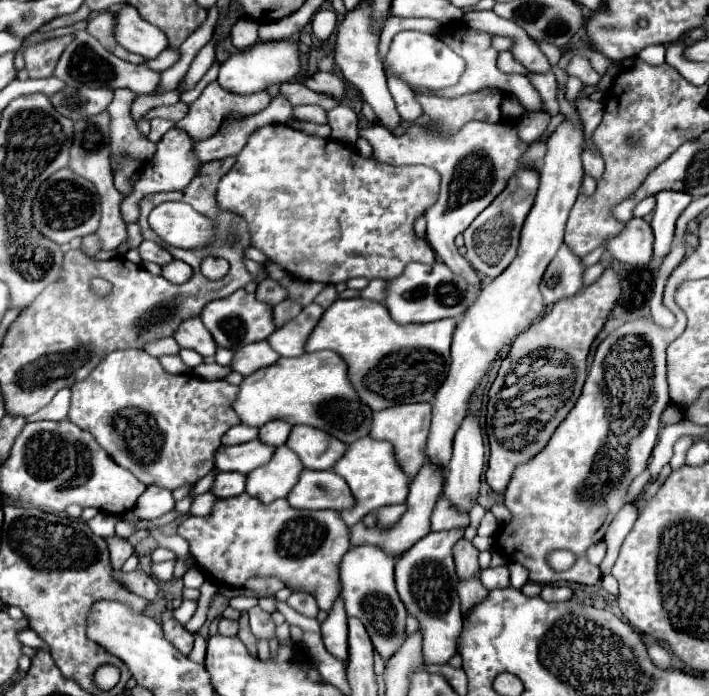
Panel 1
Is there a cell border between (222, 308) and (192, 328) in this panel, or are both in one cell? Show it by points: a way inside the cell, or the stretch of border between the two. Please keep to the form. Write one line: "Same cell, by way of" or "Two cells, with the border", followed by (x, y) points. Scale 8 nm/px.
Two cells, with the border (199, 317), (204, 322), (206, 329), (208, 329), (208, 331), (212, 334), (212, 337), (214, 338), (214, 341), (217, 343), (217, 346), (219, 348)

